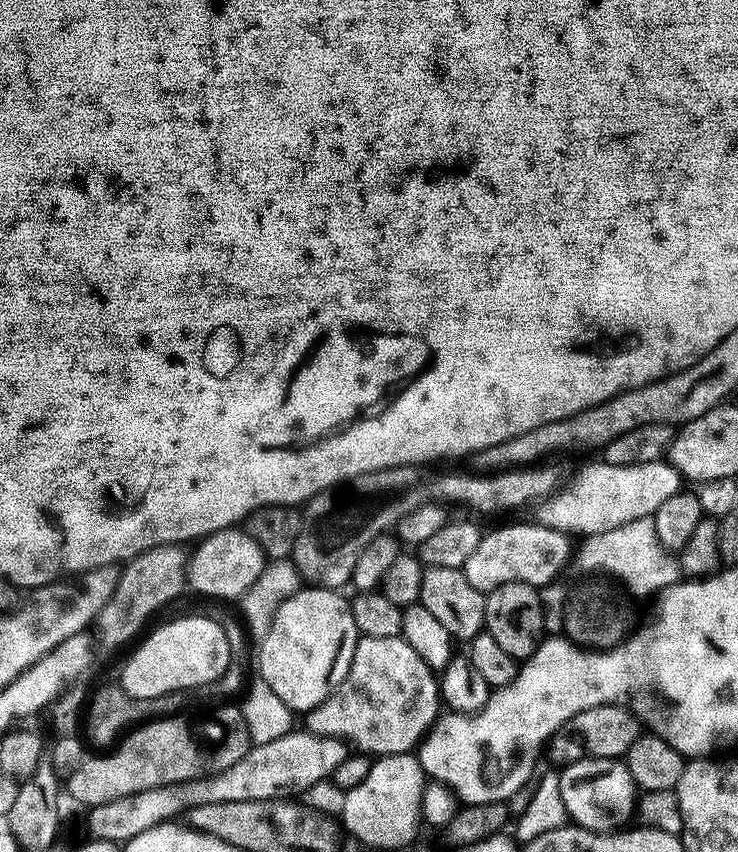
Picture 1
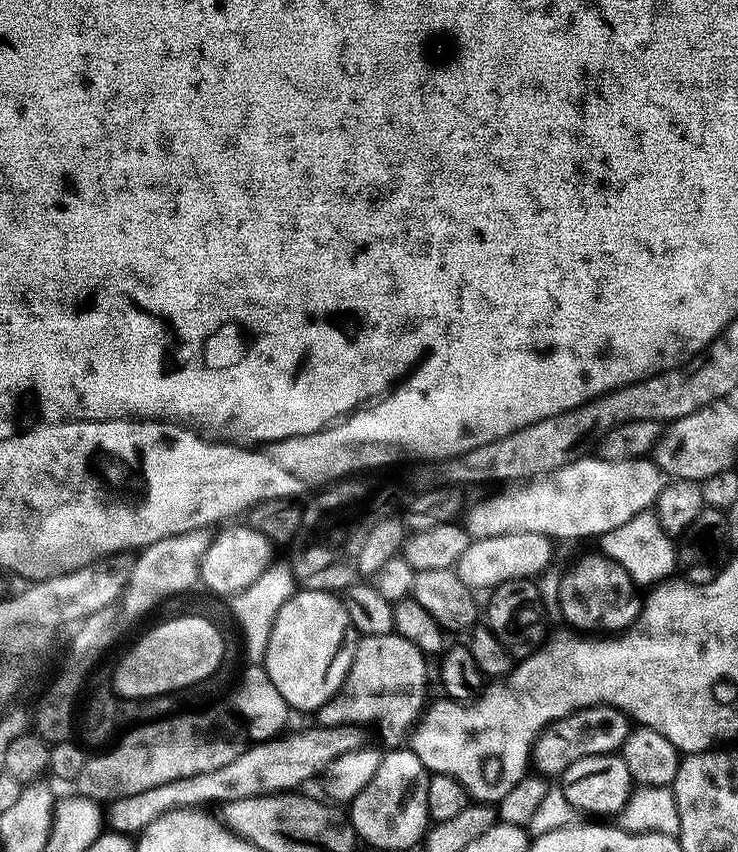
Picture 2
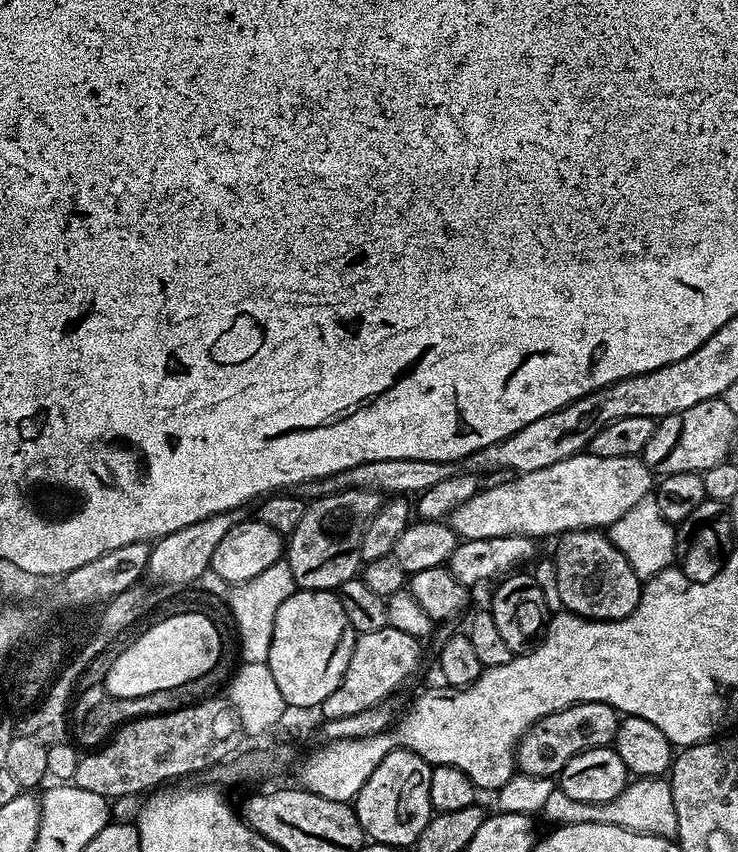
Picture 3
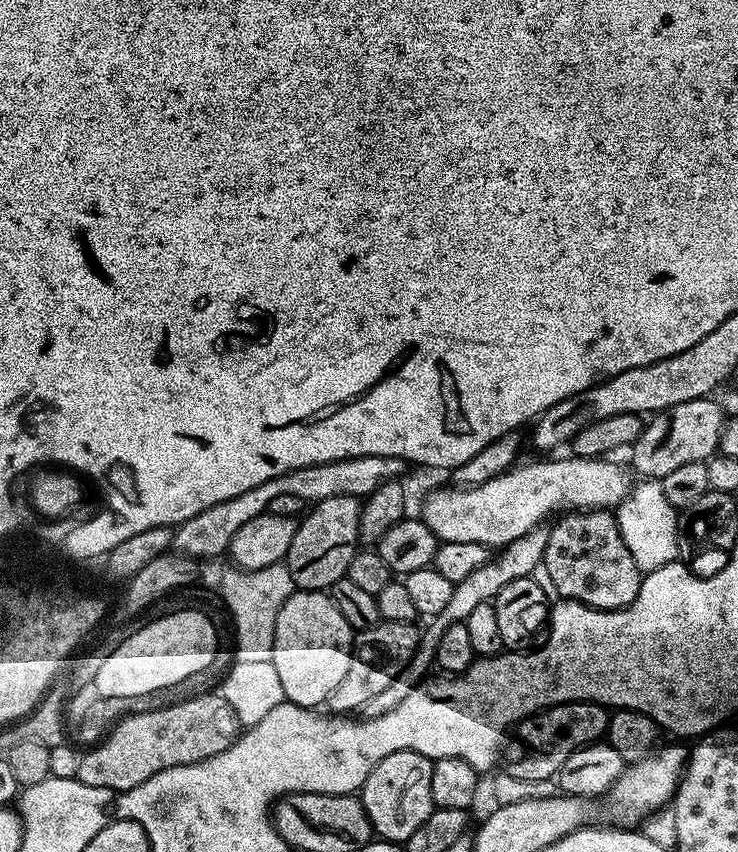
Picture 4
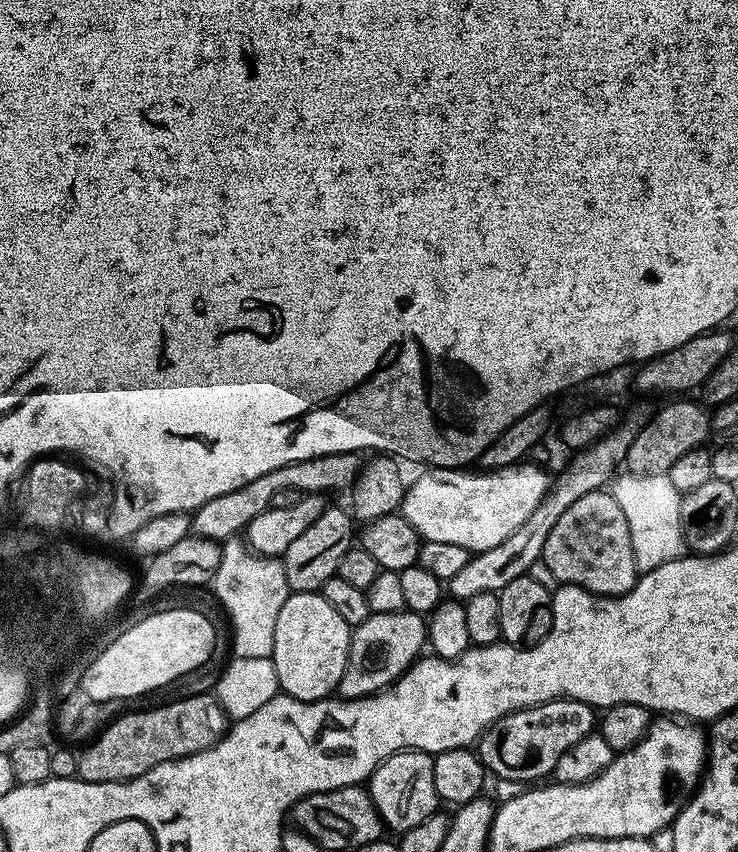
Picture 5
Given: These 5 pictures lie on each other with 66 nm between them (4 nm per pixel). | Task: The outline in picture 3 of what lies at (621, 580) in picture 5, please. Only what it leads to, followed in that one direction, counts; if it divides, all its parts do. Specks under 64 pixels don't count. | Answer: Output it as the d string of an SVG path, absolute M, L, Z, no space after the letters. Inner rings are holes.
M580 528L577 532L563 533L556 544L556 596L560 599L559 607L566 612L573 612L585 620L621 620L626 618L640 601L642 578L626 562L623 554L616 549L607 531L595 528Z

